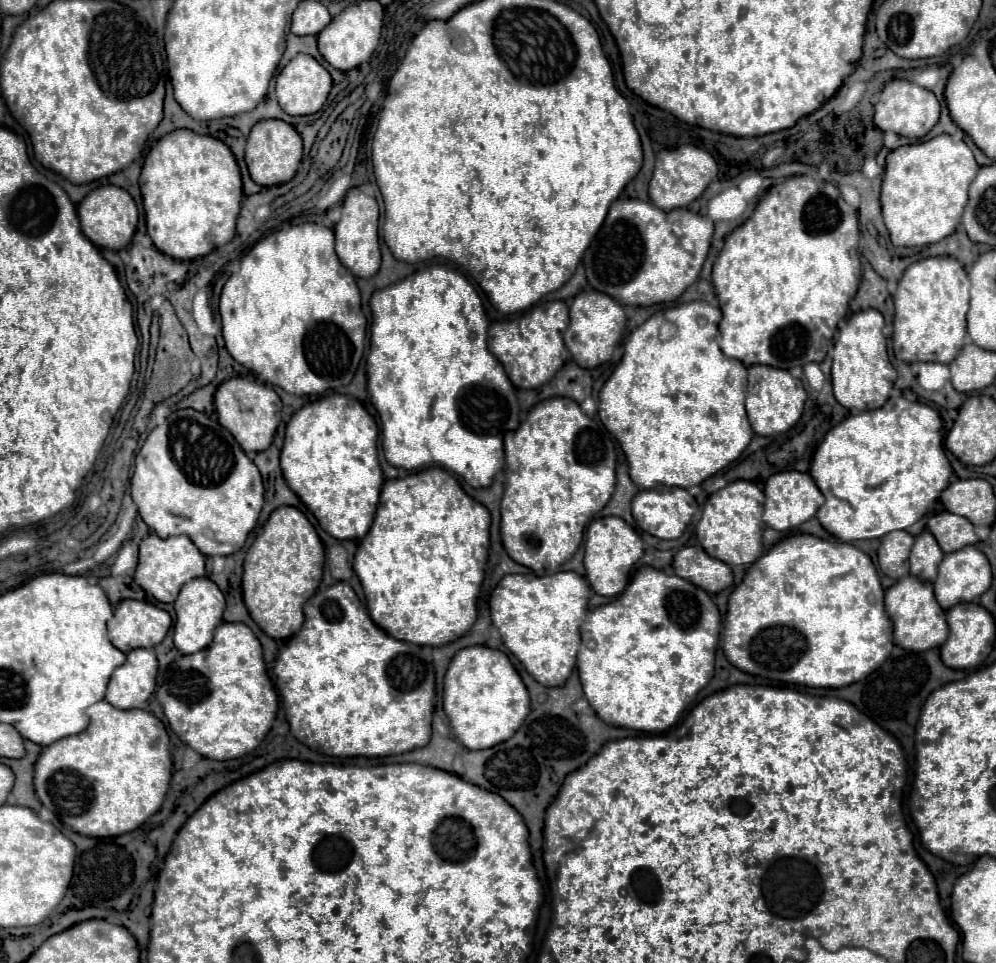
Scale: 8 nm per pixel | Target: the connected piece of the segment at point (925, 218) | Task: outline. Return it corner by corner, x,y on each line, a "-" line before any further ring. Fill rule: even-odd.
949,134
891,150
885,160
881,186
883,220
891,242
895,246
925,246
955,232
967,204
967,188
977,170
971,148
963,140
953,142

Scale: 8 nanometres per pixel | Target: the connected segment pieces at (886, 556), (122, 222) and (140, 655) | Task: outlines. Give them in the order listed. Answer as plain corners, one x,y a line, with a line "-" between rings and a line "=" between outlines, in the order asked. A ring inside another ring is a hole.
905,530
889,532
889,536
881,538
881,546
877,550
877,560
879,560
879,568
883,574
887,574
891,578
901,578
901,576
909,574
907,558
909,558
913,540
915,538
=
113,184
99,186
93,192
89,192
77,206
77,214
81,220
83,234
99,248
109,248
109,250
125,248
131,242
135,226
137,226
137,206
131,194
=
149,648
127,652
126,660
117,666
107,684
105,700
115,708
147,708
147,700
155,692
157,658

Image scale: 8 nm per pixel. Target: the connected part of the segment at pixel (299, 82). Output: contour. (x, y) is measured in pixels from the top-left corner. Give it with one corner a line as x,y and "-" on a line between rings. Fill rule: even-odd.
299,54
279,72
275,94
287,114
305,116
321,110
331,86
331,74
313,56

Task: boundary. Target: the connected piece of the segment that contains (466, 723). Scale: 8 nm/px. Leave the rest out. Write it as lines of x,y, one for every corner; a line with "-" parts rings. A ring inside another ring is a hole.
469,646
453,656
445,674
443,710
465,748
483,750
509,740
529,714
529,706
529,690
505,652
489,646

